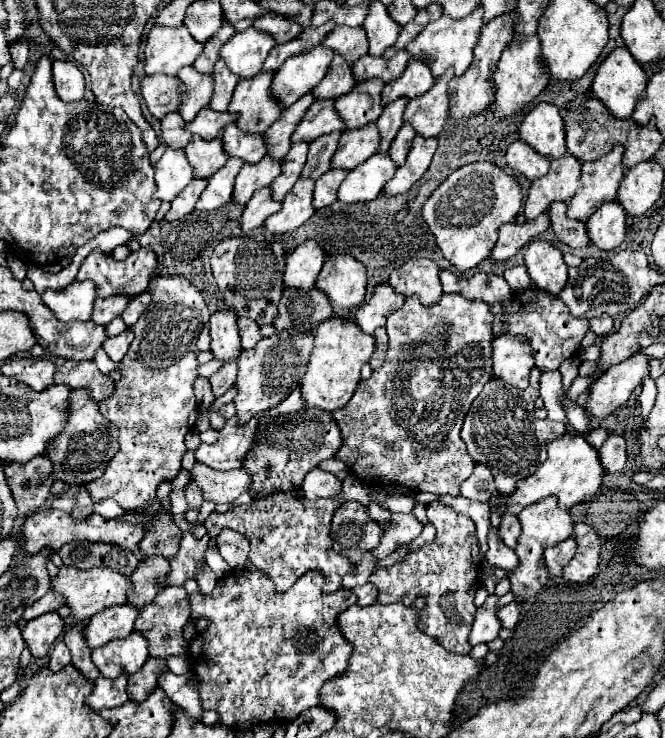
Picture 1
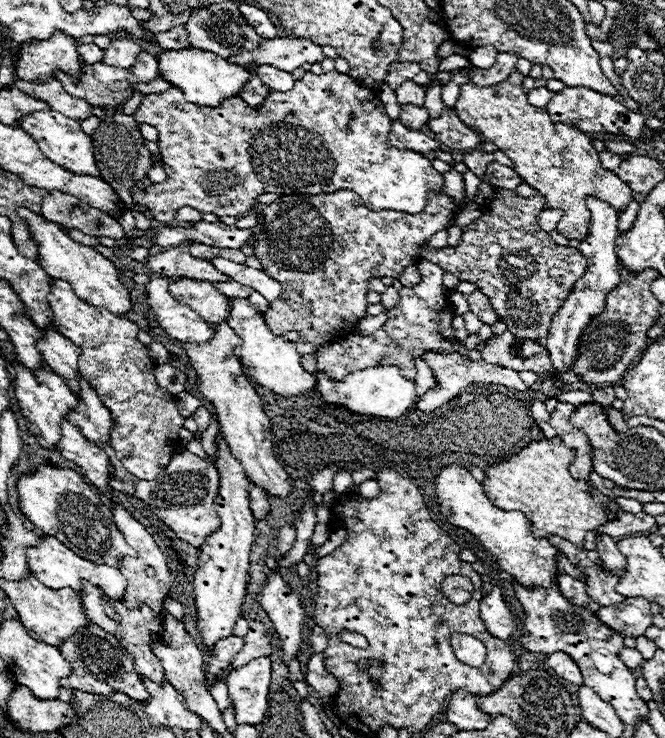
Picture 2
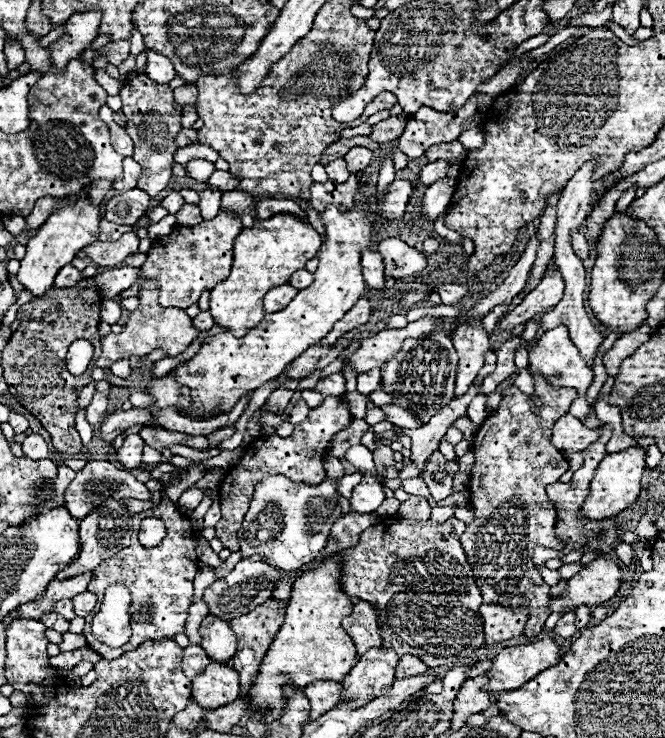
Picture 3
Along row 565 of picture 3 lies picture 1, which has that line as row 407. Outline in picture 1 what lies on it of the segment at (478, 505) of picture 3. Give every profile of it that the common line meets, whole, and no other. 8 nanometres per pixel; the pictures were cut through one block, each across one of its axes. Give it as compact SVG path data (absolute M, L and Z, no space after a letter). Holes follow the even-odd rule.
M532 368L530 386L526 390L512 388L494 376L472 402L472 408L468 410L462 424L462 440L468 446L468 454L474 458L474 462L490 468L496 480L496 490L504 496L512 494L520 480L536 472L536 468L546 460L546 444L566 432L562 422L538 420L534 416L534 402L540 396L540 376L540 368Z

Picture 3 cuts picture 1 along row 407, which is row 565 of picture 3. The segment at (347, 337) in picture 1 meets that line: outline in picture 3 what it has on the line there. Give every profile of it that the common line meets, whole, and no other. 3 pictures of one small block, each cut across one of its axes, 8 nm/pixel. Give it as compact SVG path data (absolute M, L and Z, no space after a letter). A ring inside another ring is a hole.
M340 554L304 570L292 586L286 620L260 664L256 684L250 688L250 708L268 708L270 714L264 720L274 720L284 710L284 684L304 688L316 680L344 680L358 660L356 646L342 628L342 620L352 614L352 606L342 590Z

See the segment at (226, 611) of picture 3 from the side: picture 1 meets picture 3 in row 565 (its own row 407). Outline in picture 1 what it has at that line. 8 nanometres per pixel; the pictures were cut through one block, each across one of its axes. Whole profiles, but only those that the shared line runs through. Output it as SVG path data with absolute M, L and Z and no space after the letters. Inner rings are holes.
M314 328L310 332L284 330L270 338L258 342L254 350L242 350L238 358L238 396L236 396L236 416L240 424L246 424L252 416L262 414L264 410L280 404L304 378L308 368L308 358L314 348Z

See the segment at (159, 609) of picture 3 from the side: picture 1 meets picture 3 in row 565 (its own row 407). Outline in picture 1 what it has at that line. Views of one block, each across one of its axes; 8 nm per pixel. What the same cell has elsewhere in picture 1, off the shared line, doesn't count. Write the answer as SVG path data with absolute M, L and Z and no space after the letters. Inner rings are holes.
M182 276L154 278L150 294L152 304L132 326L134 342L122 360L122 378L116 382L114 394L100 400L102 416L120 430L120 448L108 462L104 476L86 484L94 502L114 498L124 510L134 510L154 500L158 484L178 474L186 452L184 436L198 418L192 384L198 376L196 340L208 324L208 306L200 290Z

